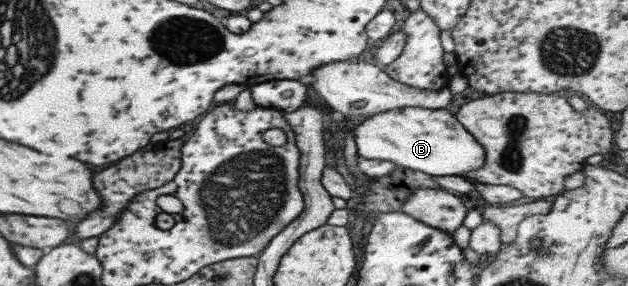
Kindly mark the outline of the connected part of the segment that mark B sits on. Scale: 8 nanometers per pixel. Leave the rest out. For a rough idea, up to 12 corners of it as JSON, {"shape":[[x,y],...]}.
{"shape":[[400,107],[352,127],[357,155],[430,176],[482,168],[444,108]]}

